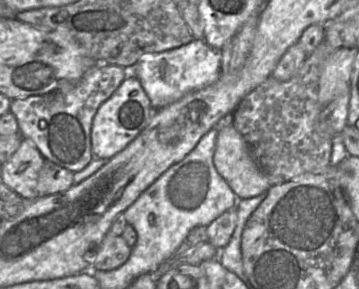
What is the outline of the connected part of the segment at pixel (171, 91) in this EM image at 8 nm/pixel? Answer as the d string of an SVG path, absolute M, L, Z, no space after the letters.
M196 38L172 50L146 53L132 67L154 110L178 101L191 91L215 83L221 75L219 51L210 47L203 39Z

